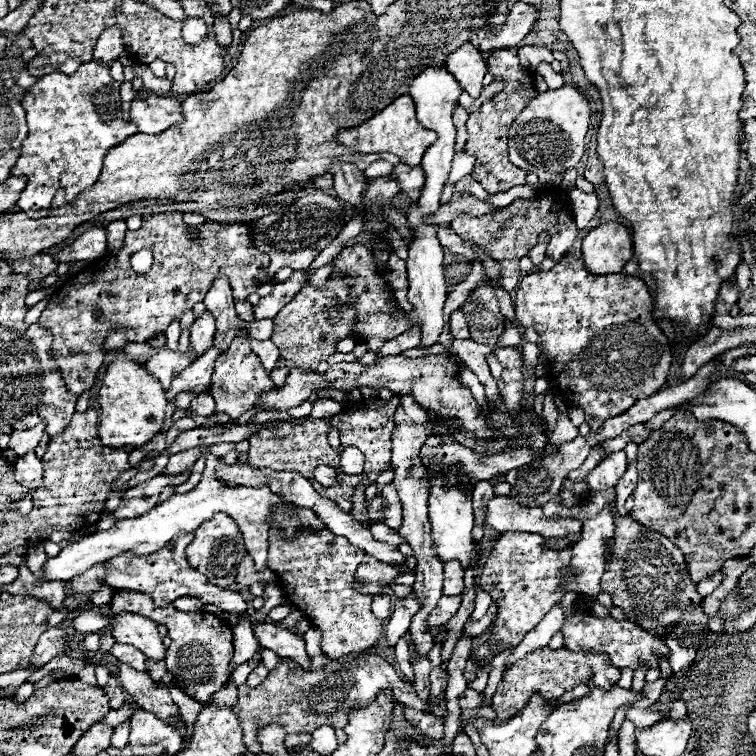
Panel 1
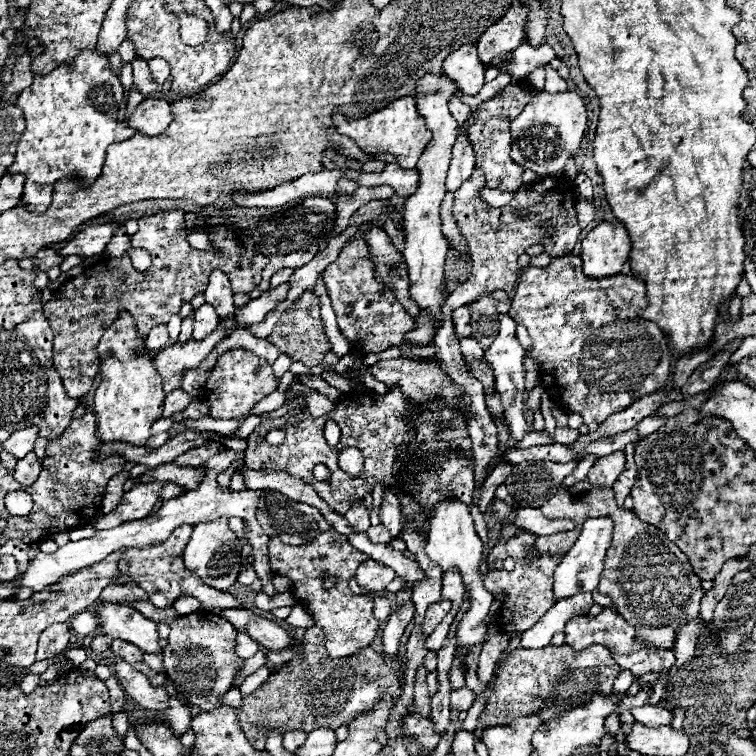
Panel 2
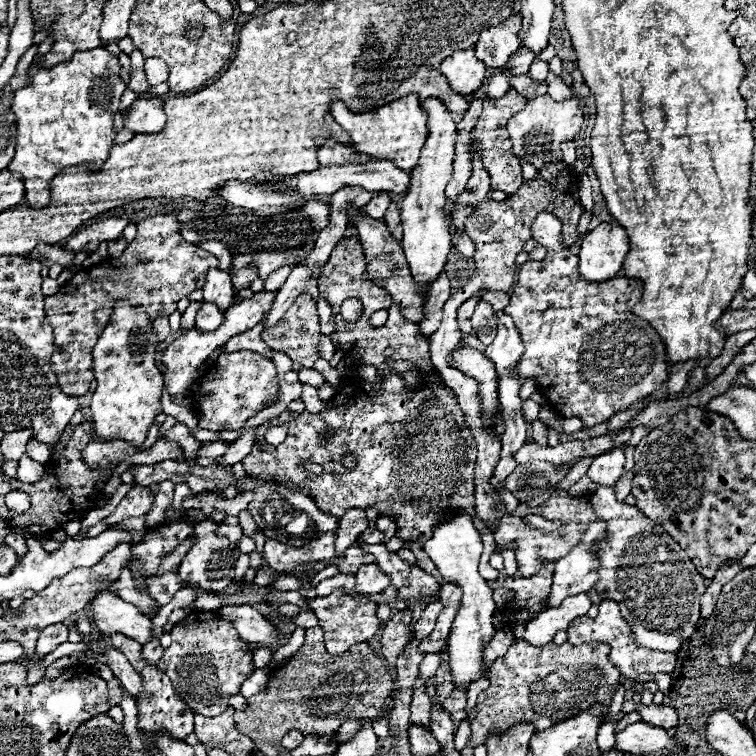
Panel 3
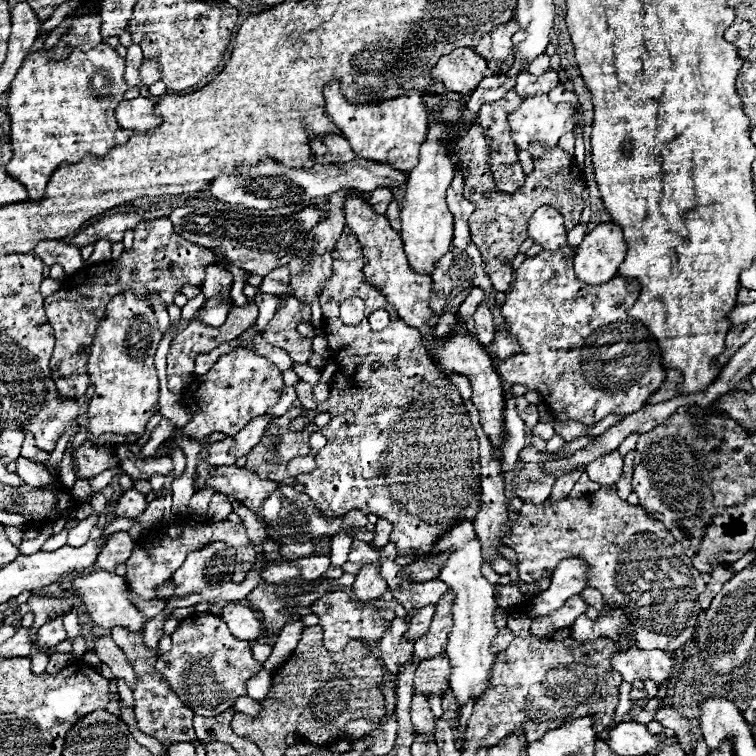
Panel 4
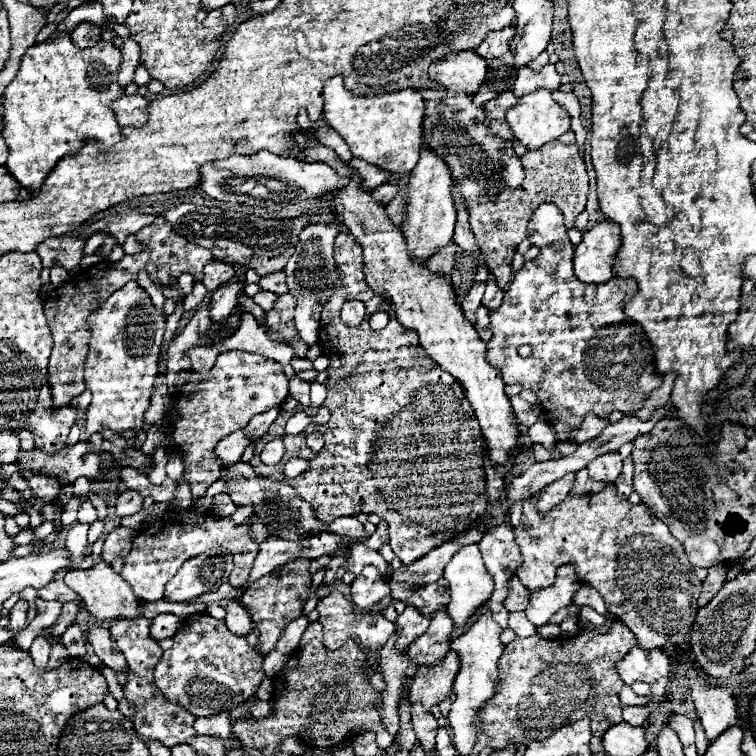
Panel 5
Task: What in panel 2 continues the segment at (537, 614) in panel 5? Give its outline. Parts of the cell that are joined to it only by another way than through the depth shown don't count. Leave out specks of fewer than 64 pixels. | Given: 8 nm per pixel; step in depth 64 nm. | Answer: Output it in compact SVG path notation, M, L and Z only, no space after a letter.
M600 516L596 520L586 520L576 544L566 552L566 558L556 566L554 572L554 596L568 598L578 592L594 592L598 588L600 574L604 570L606 550L612 542L612 520L608 516Z

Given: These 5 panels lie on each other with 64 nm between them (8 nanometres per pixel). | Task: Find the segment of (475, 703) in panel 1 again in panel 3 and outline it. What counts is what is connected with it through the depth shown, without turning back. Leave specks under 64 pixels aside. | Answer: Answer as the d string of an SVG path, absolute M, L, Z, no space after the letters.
M454 689L448 697L448 700L444 702L444 708L446 708L446 710L450 710L450 712L464 710L466 702L467 693L460 689Z

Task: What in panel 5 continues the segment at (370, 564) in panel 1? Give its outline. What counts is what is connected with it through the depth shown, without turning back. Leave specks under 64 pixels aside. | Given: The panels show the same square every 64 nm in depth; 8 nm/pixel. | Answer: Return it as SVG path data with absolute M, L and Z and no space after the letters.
M366 566L362 574L356 576L352 582L352 600L354 606L364 610L378 604L384 596L390 596L390 588L386 580L380 576L380 572L374 566Z

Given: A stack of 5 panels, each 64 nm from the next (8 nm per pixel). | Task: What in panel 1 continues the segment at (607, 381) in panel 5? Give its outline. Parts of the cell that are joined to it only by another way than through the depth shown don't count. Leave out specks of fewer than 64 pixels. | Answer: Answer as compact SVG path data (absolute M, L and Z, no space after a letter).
M564 256L552 270L548 272L536 272L530 276L524 276L520 280L520 288L516 294L516 320L522 326L530 326L536 328L536 332L540 334L542 340L542 348L546 352L546 360L548 360L548 380L550 384L556 384L558 390L562 390L562 394L566 396L566 402L570 406L580 406L586 412L586 422L590 424L592 430L600 428L608 418L614 418L618 414L624 414L624 410L628 410L630 406L634 406L636 400L648 398L652 394L656 394L668 380L668 370L672 364L672 354L670 354L670 340L664 336L664 332L656 326L654 318L652 318L652 296L648 292L648 286L644 284L642 278L638 276L626 276L626 274L592 274L586 270L584 262L576 256Z

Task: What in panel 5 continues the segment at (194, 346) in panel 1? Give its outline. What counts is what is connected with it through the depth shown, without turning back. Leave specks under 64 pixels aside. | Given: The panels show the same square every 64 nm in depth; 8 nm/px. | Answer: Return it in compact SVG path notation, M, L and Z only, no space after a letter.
M232 282L232 284L218 288L210 296L210 318L214 322L224 322L232 314L232 310L236 308L236 298L238 298L240 290L242 288L236 282Z

